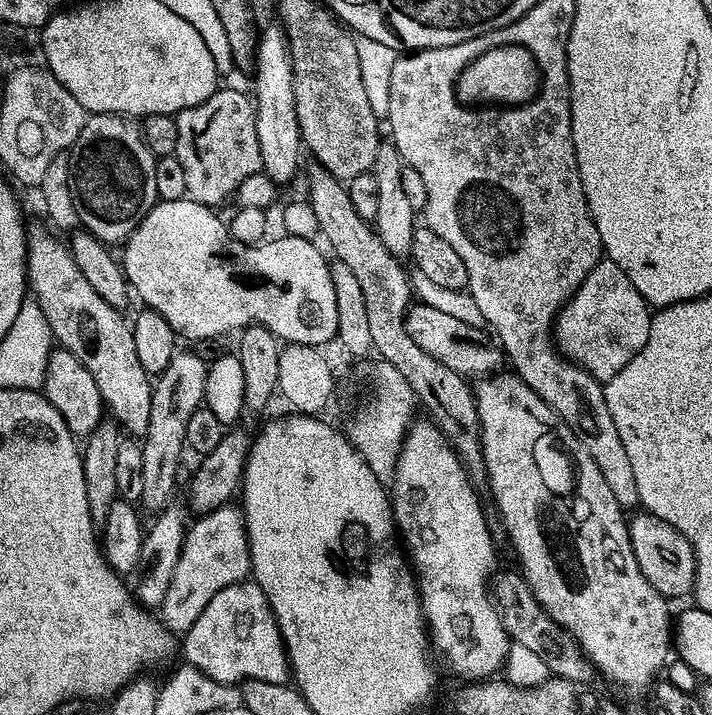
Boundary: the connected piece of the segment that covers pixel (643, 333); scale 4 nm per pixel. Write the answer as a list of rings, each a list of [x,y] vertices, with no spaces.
[[[601,258],[556,315],[554,343],[572,363],[585,368],[595,380],[606,382],[646,346],[652,317],[648,301],[634,290],[634,282],[613,260]]]

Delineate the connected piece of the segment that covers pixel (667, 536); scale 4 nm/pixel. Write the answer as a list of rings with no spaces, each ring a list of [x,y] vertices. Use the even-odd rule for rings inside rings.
[[[640,510],[636,517],[628,520],[628,533],[634,550],[634,558],[638,558],[638,566],[654,586],[667,598],[684,596],[696,587],[696,555],[690,542],[670,522],[662,522],[653,512]]]

